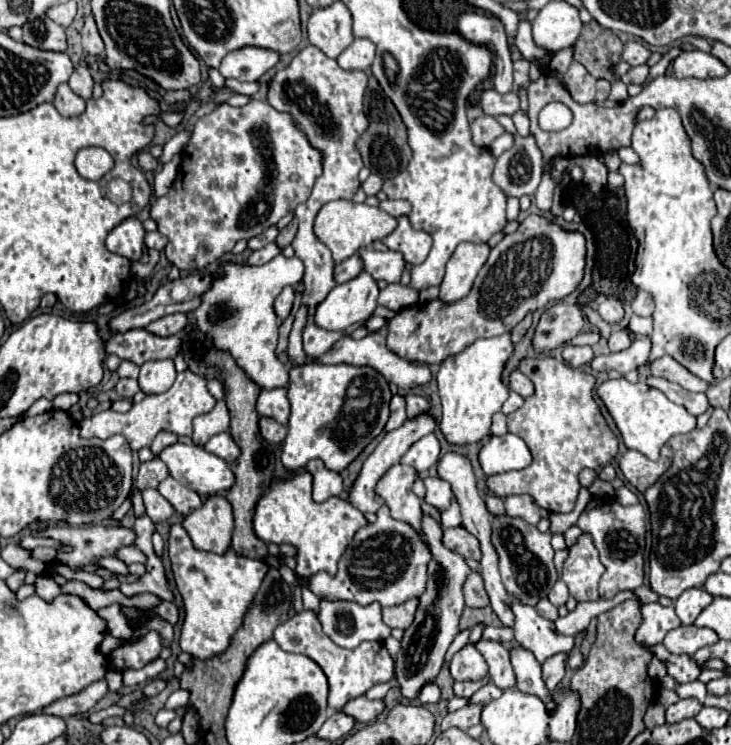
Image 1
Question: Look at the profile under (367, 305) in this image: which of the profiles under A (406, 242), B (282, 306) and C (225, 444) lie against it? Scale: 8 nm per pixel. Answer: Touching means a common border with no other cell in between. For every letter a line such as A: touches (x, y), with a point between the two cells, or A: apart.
A: apart
B: apart
C: apart

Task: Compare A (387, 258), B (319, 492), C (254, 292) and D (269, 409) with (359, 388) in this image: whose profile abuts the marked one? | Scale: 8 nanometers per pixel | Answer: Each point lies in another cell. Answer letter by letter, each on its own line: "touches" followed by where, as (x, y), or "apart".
A: apart
B: touches (322, 463)
C: touches (288, 376)
D: touches (289, 406)

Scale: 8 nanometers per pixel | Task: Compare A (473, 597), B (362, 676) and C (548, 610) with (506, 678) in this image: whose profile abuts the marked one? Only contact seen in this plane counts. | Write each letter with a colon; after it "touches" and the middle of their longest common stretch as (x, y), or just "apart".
A: apart
B: apart
C: apart

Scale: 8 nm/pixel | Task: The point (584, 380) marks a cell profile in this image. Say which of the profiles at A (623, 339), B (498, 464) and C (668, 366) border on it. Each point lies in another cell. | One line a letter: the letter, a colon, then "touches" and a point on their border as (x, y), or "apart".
A: apart
B: touches (528, 449)
C: apart

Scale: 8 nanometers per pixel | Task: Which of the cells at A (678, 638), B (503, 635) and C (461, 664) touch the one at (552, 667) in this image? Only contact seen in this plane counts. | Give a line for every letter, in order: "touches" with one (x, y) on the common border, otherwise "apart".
A: apart
B: apart
C: apart

